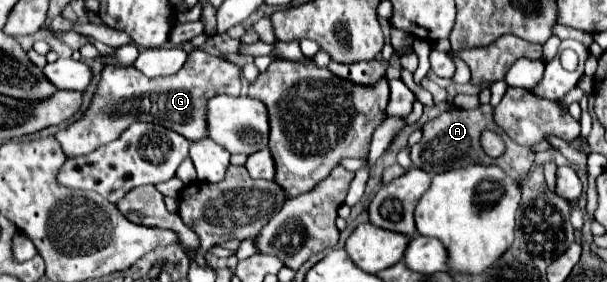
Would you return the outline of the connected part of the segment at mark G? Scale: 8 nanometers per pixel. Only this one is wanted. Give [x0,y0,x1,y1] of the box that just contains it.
[54,49,240,157]

